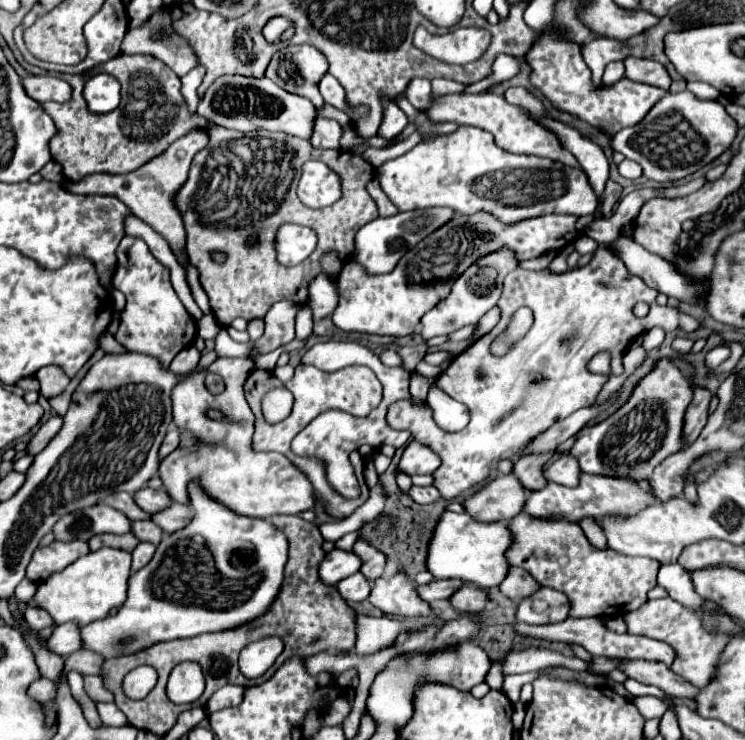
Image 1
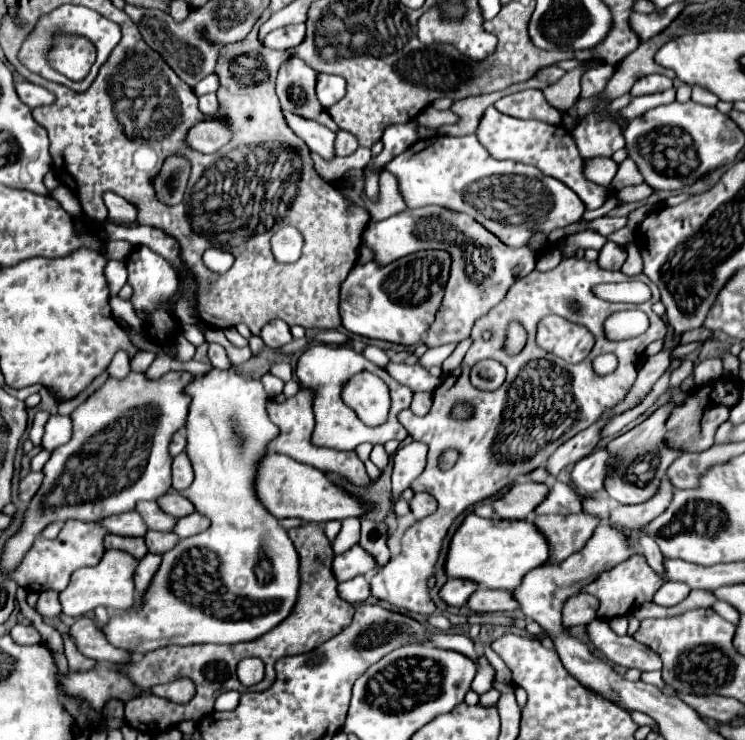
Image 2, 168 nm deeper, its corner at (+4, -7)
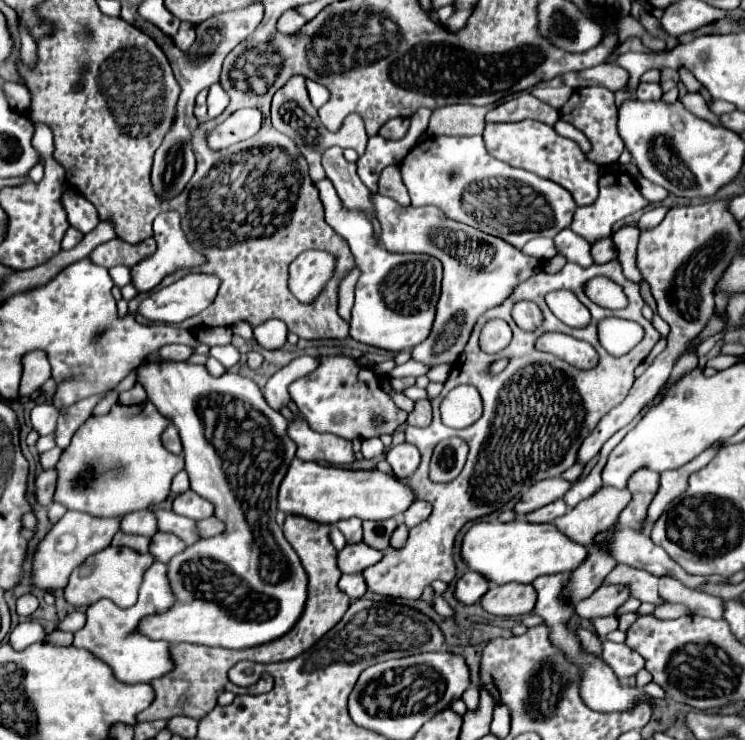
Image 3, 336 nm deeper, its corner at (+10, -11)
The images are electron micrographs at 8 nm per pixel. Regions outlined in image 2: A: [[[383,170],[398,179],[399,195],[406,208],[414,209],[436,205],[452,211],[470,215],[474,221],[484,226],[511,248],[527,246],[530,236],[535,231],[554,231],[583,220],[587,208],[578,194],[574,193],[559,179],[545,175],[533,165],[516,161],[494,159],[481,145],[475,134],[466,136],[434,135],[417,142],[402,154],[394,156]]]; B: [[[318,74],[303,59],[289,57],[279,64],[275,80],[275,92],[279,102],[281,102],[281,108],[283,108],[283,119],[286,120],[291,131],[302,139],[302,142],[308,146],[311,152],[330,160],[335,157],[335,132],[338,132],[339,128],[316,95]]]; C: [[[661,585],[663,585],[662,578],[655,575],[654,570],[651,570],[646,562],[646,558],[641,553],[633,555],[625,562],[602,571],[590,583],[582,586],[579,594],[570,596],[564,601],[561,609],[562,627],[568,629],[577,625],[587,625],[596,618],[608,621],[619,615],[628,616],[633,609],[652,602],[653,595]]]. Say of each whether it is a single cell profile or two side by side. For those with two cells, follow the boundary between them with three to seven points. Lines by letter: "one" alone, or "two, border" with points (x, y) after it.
A: one
B: two, border (283, 110), (312, 118), (335, 131)
C: two, border (581, 592), (591, 594), (596, 599), (597, 606), (594, 613), (597, 617)

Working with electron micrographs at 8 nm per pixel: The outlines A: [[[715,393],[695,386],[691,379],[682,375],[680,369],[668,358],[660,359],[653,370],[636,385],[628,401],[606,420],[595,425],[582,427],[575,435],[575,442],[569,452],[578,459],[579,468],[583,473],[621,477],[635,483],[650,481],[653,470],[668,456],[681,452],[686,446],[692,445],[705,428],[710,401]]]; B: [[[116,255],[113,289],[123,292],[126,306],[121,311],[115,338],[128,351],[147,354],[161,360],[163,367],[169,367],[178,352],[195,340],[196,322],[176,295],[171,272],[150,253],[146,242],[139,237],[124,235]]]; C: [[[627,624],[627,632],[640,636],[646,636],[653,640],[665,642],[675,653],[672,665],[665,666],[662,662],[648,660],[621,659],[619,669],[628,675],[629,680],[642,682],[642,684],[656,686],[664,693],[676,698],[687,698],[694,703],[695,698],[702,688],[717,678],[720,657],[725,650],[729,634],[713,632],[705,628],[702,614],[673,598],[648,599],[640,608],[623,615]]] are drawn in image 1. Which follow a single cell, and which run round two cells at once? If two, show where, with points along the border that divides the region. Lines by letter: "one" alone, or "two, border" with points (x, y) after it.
A: two, border (695, 386), (692, 399), (685, 409), (682, 425), (682, 434), (686, 445)
B: one
C: two, border (668, 666), (683, 678), (701, 688)

